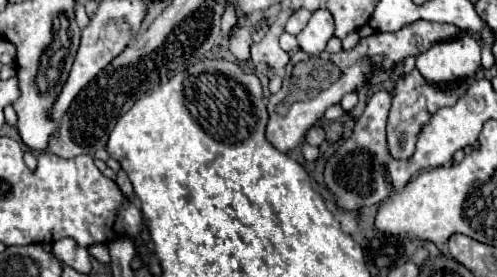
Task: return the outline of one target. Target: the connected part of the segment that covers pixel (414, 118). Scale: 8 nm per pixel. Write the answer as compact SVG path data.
M413 70L409 76L403 76L393 90L393 106L391 106L389 124L387 124L387 142L389 142L391 156L409 158L415 152L415 142L417 142L417 134L421 132L421 126L433 116L435 110L443 106L453 106L459 100L459 96L465 94L465 90L467 90L465 82L449 86L445 90L435 90L423 80L423 76L417 70Z

